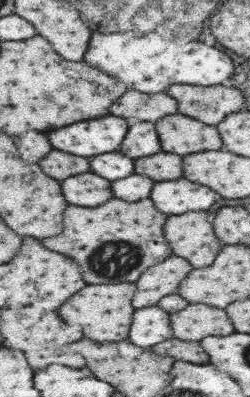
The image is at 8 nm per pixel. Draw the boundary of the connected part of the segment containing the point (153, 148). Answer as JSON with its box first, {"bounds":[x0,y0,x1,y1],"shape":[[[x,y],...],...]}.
{"bounds":[121,122,161,158],"shape":[[[149,122],[133,124],[125,136],[121,152],[125,156],[131,156],[131,158],[151,156],[155,152],[161,152],[161,142],[159,142],[155,126]]]}

